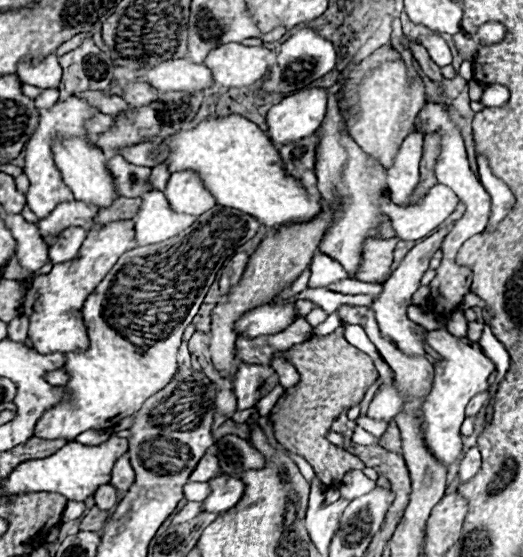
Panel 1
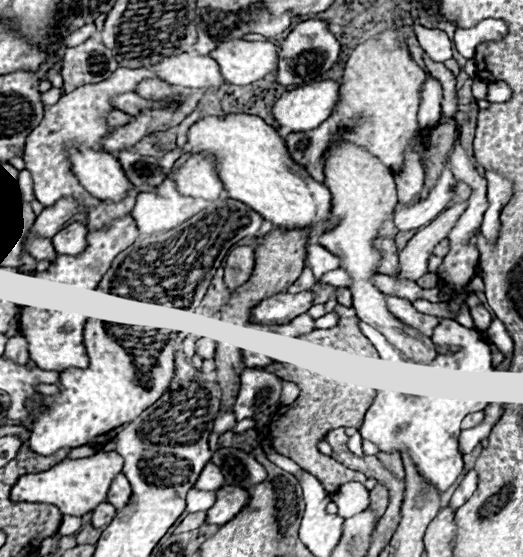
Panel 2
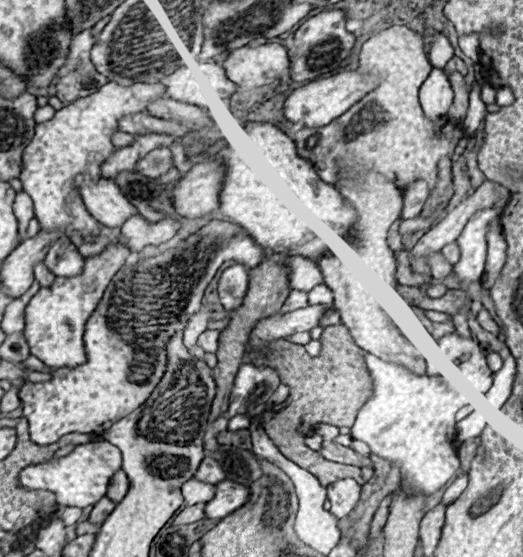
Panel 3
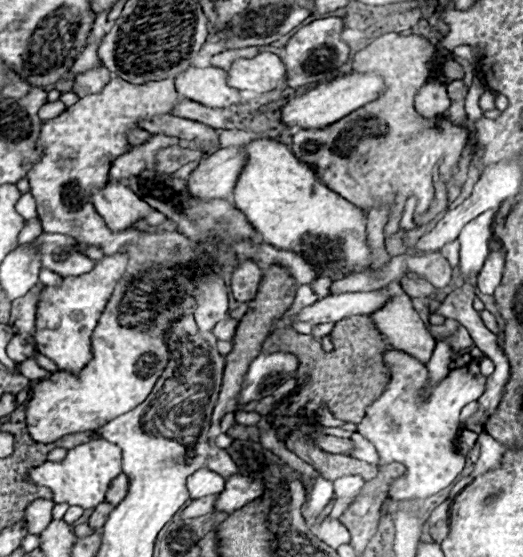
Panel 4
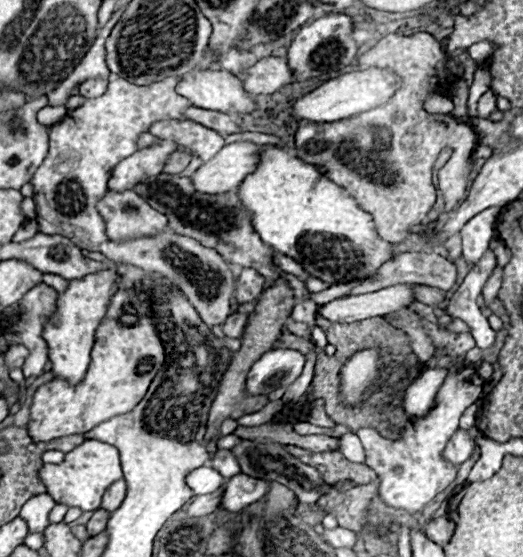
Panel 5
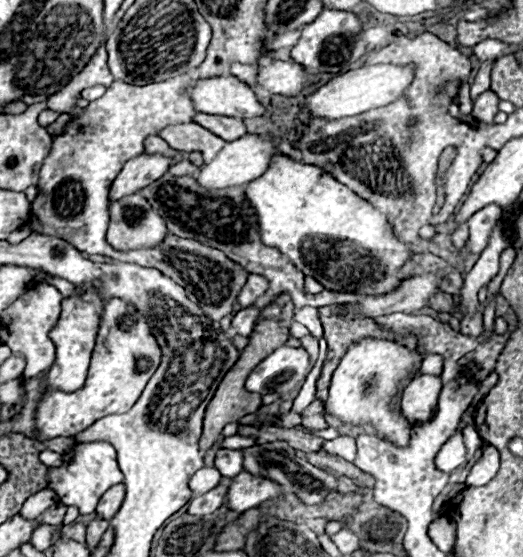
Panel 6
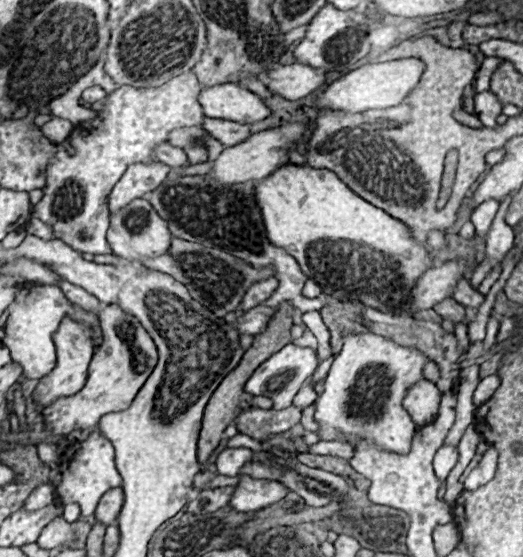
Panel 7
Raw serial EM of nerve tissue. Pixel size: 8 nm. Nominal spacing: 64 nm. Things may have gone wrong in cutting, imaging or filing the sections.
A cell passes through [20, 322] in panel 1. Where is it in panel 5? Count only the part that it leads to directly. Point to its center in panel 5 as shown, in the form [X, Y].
[16, 355]

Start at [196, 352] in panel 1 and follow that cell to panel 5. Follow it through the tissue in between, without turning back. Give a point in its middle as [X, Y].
[235, 327]

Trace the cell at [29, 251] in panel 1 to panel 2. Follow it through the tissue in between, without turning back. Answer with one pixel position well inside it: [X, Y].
[40, 249]

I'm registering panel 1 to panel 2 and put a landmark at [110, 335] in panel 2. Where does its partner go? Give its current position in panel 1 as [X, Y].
[112, 324]

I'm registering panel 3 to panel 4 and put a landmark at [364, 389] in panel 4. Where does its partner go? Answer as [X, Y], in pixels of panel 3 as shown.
[354, 398]

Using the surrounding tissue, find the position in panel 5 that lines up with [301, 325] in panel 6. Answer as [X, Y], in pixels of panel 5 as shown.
[301, 325]

